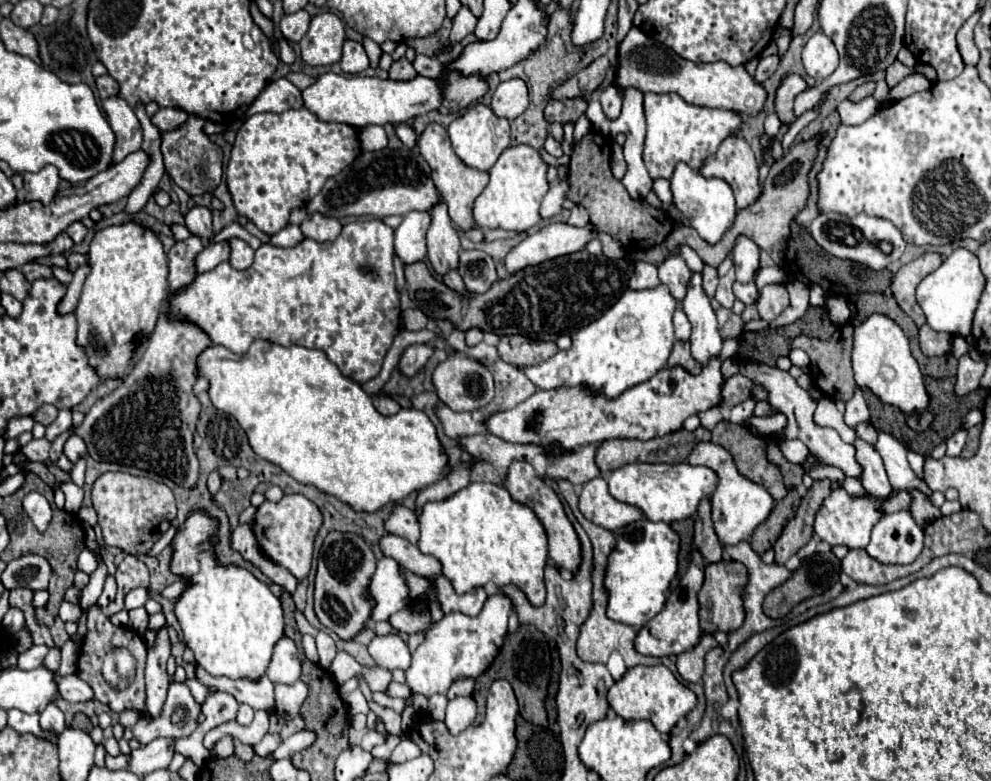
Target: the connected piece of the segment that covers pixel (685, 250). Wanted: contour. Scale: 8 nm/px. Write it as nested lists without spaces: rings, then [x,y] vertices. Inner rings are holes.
[[[678,247],[678,253],[684,257],[686,265],[688,265],[692,271],[702,271],[704,263],[702,263],[702,259],[698,257],[698,253],[696,253],[692,247]]]

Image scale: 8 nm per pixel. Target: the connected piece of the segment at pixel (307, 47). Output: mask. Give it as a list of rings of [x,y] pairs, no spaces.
[[[332,11],[318,13],[312,17],[308,33],[298,43],[302,59],[308,65],[332,65],[342,57],[344,39],[342,19]]]

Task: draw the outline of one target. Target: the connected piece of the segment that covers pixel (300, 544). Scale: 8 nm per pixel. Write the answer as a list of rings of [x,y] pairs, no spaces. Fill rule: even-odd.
[[[284,495],[278,503],[264,501],[254,517],[254,533],[260,543],[260,549],[272,559],[272,563],[292,571],[296,579],[304,579],[310,571],[312,547],[320,525],[322,515],[318,507],[310,503],[304,495]]]

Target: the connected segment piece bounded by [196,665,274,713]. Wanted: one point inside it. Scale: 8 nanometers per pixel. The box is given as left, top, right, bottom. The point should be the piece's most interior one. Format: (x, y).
(259, 694)

